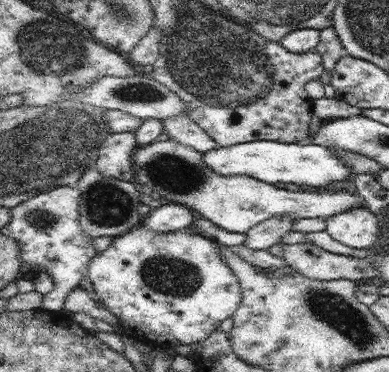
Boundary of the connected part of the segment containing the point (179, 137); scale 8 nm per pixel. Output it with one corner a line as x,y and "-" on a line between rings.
175,115
171,119
165,119
163,121
163,133
167,133
167,141
189,145
195,151
199,151
201,155
205,151
219,147
195,121
191,121
185,115

